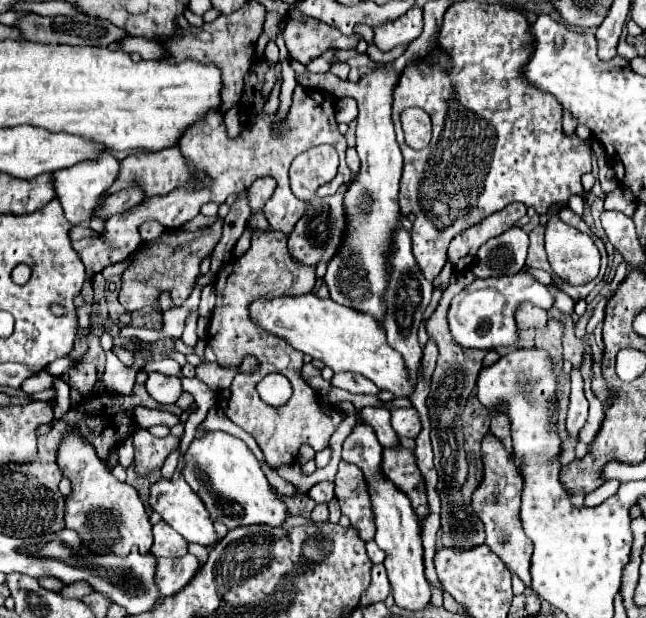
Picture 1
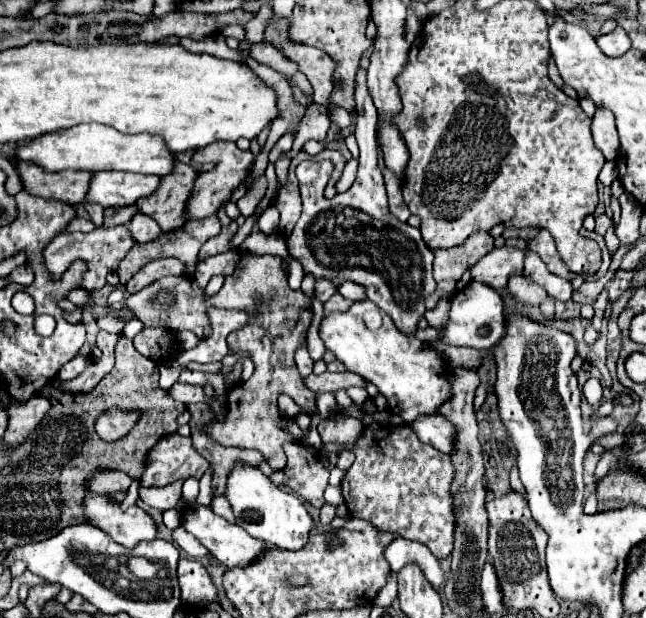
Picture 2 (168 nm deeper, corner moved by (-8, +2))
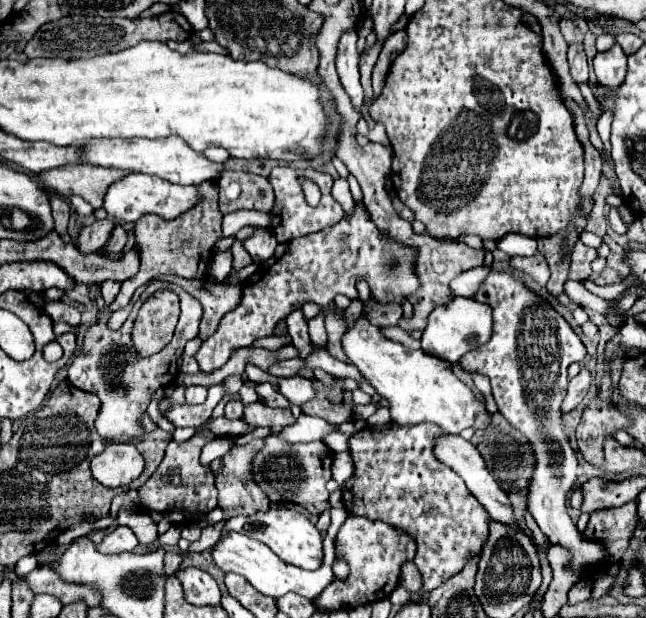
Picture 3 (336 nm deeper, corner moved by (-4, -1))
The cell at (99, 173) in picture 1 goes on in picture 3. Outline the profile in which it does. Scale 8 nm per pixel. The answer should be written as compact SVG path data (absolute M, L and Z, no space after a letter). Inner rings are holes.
M133 172L133 174L123 176L121 180L113 182L113 186L109 186L103 208L117 222L135 222L135 220L139 220L139 216L149 214L149 212L159 214L163 218L177 218L179 214L189 210L197 200L199 200L199 194L197 194L195 186L177 186L177 184L165 182L157 176Z

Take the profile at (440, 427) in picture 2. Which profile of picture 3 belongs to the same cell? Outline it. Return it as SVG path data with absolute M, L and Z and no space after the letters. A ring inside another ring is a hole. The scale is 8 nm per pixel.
M441 434L433 440L433 454L437 456L439 462L443 462L451 470L455 470L465 480L469 492L479 500L479 504L489 512L489 516L493 520L517 526L517 522L511 514L511 504L507 500L507 494L501 490L501 486L497 486L497 482L493 480L493 476L489 474L489 470L485 466L485 460L481 458L481 452L469 440L463 440L459 434Z

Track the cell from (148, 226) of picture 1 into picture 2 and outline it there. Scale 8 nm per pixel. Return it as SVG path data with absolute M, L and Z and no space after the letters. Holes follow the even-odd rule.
M137 213L137 215L129 221L127 229L129 229L131 237L133 237L137 243L147 243L149 239L155 239L155 237L161 233L161 229L157 227L157 223L153 223L147 215L141 215L141 213Z

